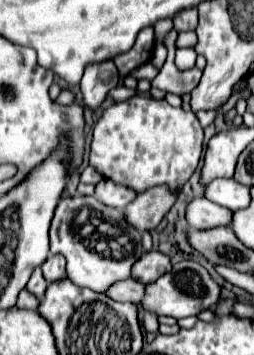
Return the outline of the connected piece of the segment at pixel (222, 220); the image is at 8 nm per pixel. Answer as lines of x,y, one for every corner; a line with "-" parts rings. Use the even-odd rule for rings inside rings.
195,198
187,208
187,222
195,230
207,230
217,226
231,226
233,212
207,198

